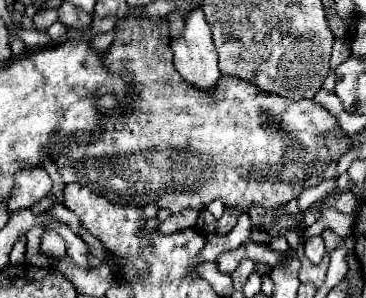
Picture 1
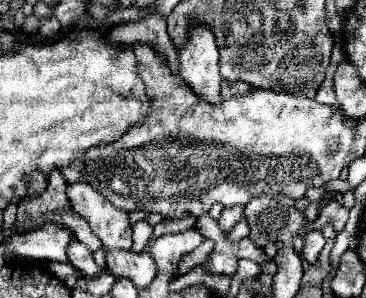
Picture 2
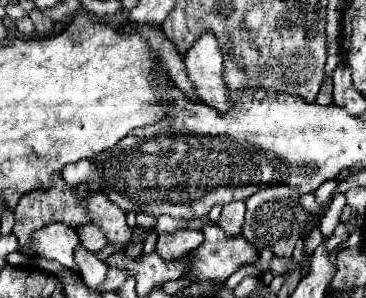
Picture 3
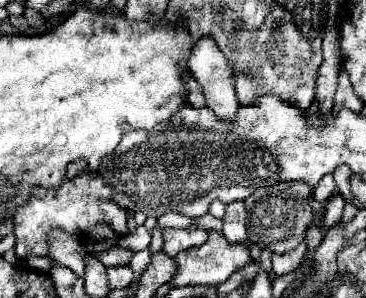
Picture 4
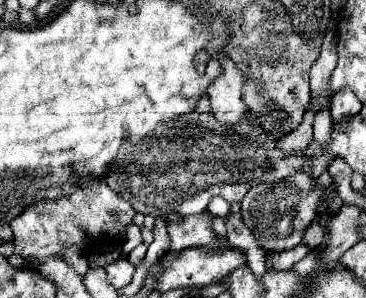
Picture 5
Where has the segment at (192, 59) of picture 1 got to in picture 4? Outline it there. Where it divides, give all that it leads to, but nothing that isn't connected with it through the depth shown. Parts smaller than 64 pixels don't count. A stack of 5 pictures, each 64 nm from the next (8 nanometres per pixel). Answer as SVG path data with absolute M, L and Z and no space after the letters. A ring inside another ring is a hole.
M202 38L196 42L188 68L206 96L206 106L214 110L220 120L234 120L240 108L234 90L236 76L212 38Z

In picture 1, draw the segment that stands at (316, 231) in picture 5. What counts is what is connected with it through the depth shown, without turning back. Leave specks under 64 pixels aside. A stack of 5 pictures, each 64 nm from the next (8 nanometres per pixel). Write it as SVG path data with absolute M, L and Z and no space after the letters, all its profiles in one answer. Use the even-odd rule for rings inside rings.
M310 236L310 238L306 238L306 242L304 242L304 254L306 254L306 258L312 264L318 264L322 260L322 254L324 254L324 240L322 240L322 236Z

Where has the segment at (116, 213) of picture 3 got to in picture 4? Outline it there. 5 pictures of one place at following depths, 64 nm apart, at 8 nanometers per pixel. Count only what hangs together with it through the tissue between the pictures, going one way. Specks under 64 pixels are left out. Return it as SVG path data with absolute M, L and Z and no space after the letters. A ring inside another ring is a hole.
M104 202L104 204L100 204L100 206L104 208L108 226L110 226L116 234L124 236L124 234L126 234L126 212L124 212L118 204L114 204L114 202Z

